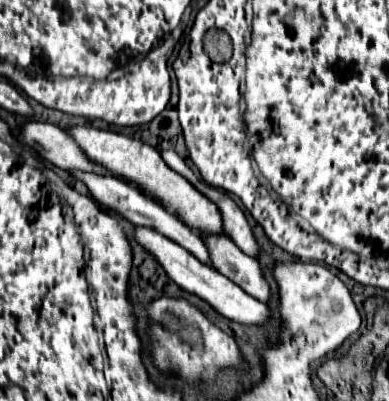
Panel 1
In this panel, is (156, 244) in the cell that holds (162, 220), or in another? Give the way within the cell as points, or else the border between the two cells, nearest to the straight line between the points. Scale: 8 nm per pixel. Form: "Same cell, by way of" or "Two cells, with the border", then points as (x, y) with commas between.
Two cells, with the border (135, 226), (156, 230), (164, 235), (164, 237), (169, 237), (170, 241), (181, 245), (186, 251), (189, 251), (196, 257), (198, 261), (211, 264)

